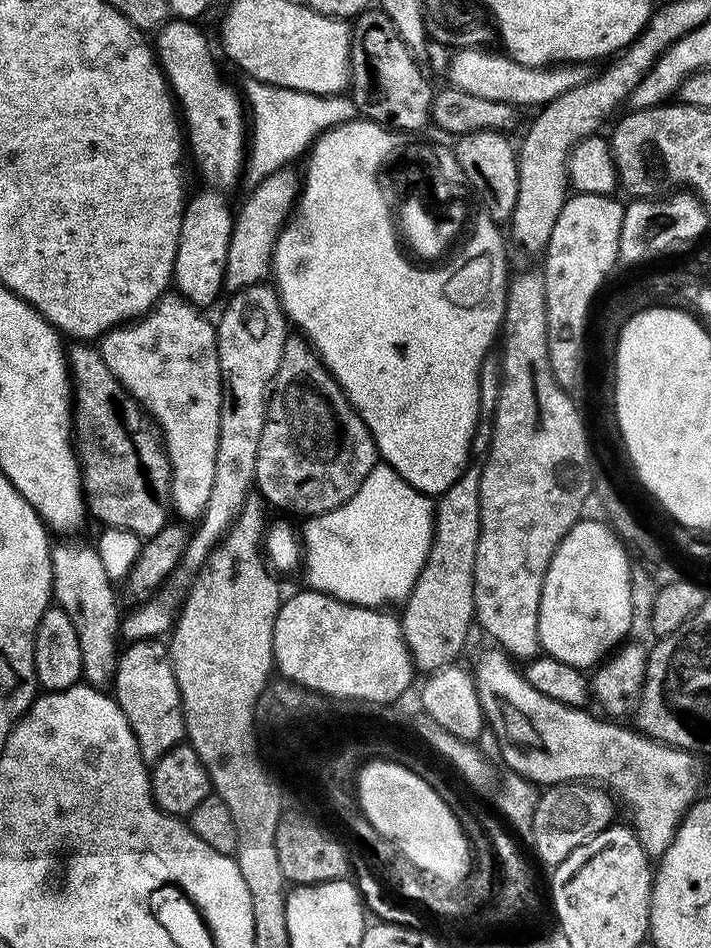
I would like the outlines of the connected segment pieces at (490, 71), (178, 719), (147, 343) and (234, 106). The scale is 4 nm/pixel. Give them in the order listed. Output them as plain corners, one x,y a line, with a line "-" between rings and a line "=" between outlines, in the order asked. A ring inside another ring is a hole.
478,47
453,51
452,61
448,64
447,83
466,94
474,94
478,98
490,98
490,102
515,104
521,110
527,110
531,104
536,104
535,106
549,104
554,98
566,94
566,90
574,90
574,86
582,86
582,82
590,78
590,72
584,69
587,67
580,62
531,68
518,63
507,54
488,51
492,50
=
160,638
133,640
127,647
125,652
123,649
119,653
116,662
114,699
122,714
126,714
126,722
130,722
144,763
151,766
185,739
184,707
172,660
168,657
167,643
=
165,294
148,315
111,328
98,340
102,362
110,366
110,374
122,382
160,429
172,471
170,508
184,522
199,521
206,502
210,502
220,407
226,398
218,366
216,325
204,316
183,296
=
169,20
155,33
154,51
160,69
164,71
164,79
168,81
175,103
182,113
186,125
186,144
190,156
192,152
196,159
196,168
200,171
201,178
212,188
232,188
236,183
241,183
246,163
246,104
238,96
236,100
230,89
224,88
220,72
216,69
216,60
212,57
212,48
196,26
190,20

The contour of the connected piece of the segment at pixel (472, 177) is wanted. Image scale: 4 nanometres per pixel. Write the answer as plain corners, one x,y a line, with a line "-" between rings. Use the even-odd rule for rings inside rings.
468,132
455,141
454,151
458,166
462,166
466,184
476,193
481,205
494,222
511,221
512,211
518,202
517,149
503,132

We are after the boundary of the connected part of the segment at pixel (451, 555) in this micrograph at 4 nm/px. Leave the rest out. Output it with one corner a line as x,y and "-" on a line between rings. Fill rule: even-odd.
476,462
469,463
454,483
434,500
434,519
432,521
432,541
426,554
426,562
410,590
408,599
403,601
400,629
412,655
412,663
417,673
431,674
451,668
457,663
460,651
468,640
468,631
474,628
476,607
474,606
474,558
480,537
480,469

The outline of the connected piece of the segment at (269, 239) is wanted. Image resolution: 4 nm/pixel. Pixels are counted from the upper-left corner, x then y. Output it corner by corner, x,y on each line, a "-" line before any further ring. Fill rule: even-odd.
291,167
274,170
256,188
251,189
244,205
234,212
230,246
226,250
224,288
229,293
240,292
246,286
254,286
269,279
272,271
272,251
295,205
298,195
298,176

